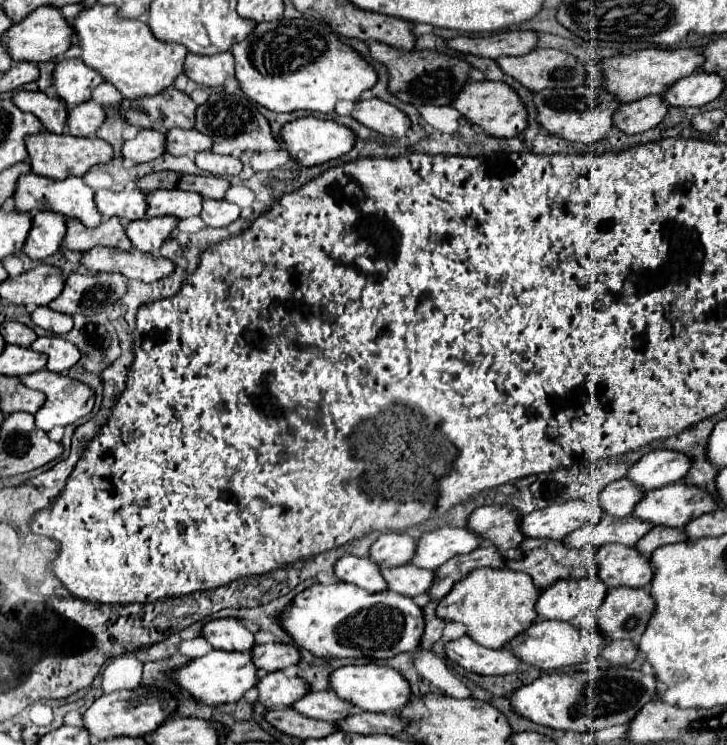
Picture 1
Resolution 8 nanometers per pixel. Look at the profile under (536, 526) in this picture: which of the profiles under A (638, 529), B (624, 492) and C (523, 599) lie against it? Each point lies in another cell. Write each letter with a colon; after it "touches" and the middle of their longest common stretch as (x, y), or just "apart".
A: touches (582, 525)
B: touches (600, 506)
C: apart

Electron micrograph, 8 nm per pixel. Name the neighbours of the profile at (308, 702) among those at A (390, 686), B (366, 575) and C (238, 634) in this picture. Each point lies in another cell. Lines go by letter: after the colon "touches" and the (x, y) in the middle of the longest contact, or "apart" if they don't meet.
A: touches (342, 699)
B: apart
C: apart

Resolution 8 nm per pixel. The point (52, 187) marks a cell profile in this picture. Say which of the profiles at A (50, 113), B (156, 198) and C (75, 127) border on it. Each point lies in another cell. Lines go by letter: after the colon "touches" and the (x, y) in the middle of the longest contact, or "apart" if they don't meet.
A: apart
B: apart
C: apart

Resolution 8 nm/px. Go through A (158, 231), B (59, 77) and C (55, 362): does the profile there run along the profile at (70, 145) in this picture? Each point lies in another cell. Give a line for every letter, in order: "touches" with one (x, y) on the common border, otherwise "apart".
A: apart
B: apart
C: apart

